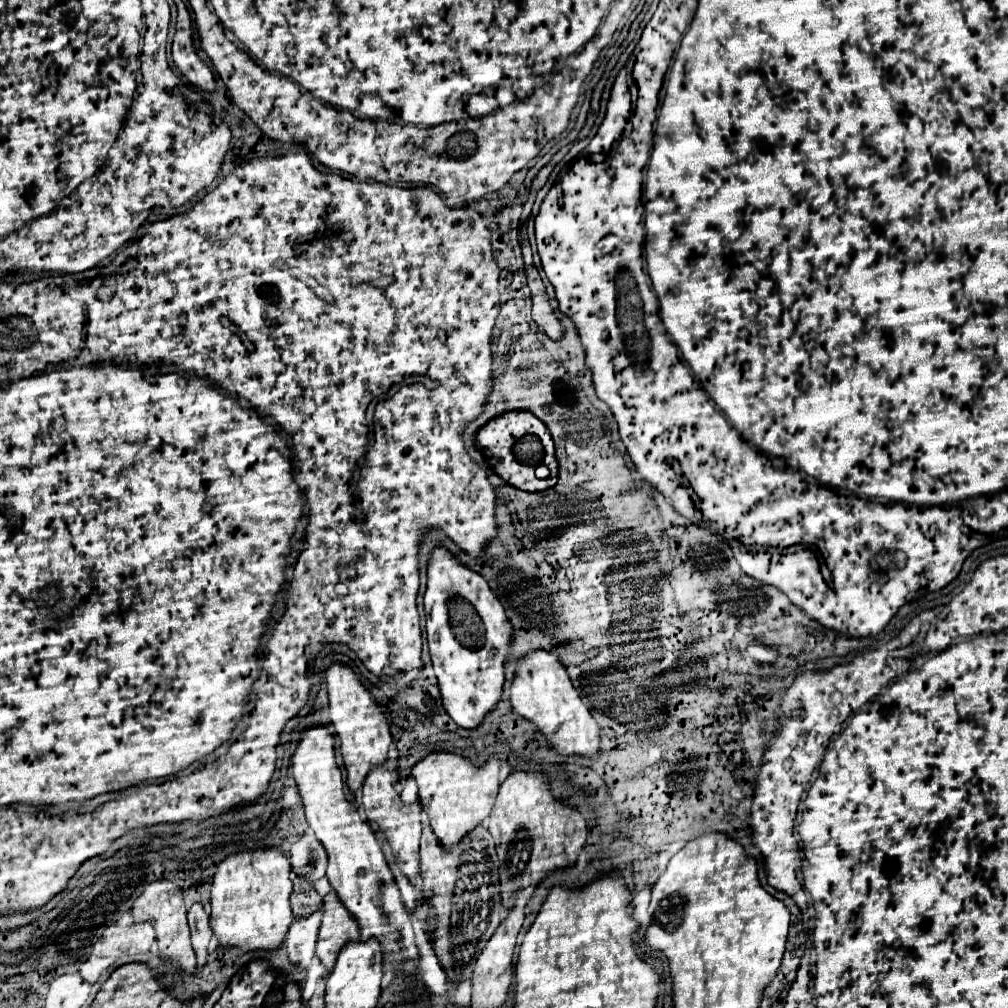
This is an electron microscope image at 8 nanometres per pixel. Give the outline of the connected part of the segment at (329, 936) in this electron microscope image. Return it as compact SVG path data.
M329 892L325 896L323 922L321 922L319 940L317 940L317 958L327 968L327 972L333 970L341 948L347 942L357 942L357 940L359 940L357 922L347 912L347 908L337 900L337 896Z

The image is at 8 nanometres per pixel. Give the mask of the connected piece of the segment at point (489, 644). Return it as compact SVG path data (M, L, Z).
M437 548L431 554L427 578L427 642L439 680L443 708L457 726L473 730L501 700L513 626L485 578L459 564L447 550Z

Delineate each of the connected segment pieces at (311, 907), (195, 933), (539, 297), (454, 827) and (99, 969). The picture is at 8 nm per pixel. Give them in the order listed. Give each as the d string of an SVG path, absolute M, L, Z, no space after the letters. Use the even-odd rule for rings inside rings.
M295 876L293 878L293 896L291 896L291 902L293 902L291 904L293 916L299 918L299 916L309 916L315 910L319 910L323 898L313 890L311 884L307 884L307 878Z
M193 904L187 916L189 916L189 928L191 928L191 942L197 956L197 970L201 970L207 964L207 946L213 936L209 926L209 916L201 904Z
M535 268L527 270L527 280L529 280L529 288L531 288L531 300L533 300L533 320L537 322L537 326L551 338L551 340L559 340L565 332L563 324L559 322L559 318L555 316L551 304L547 302L547 292L545 292L545 284L541 282L541 276Z
M435 752L417 762L411 774L419 786L419 802L429 816L431 830L437 836L439 844L445 848L453 848L455 844L459 844L475 826L479 826L489 816L499 790L497 756L489 758L485 766L477 768L463 756Z
M149 922L119 926L111 924L105 928L101 940L93 946L89 960L79 966L79 974L85 982L95 984L99 976L109 970L121 956L145 954L155 942L155 930Z

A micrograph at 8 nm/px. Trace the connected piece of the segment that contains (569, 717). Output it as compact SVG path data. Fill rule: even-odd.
M537 650L517 662L517 676L511 684L513 710L531 720L537 730L547 738L549 746L561 756L583 756L595 758L599 748L599 726L593 720L589 708L581 702L579 692L573 688L565 666L559 658L547 650Z

